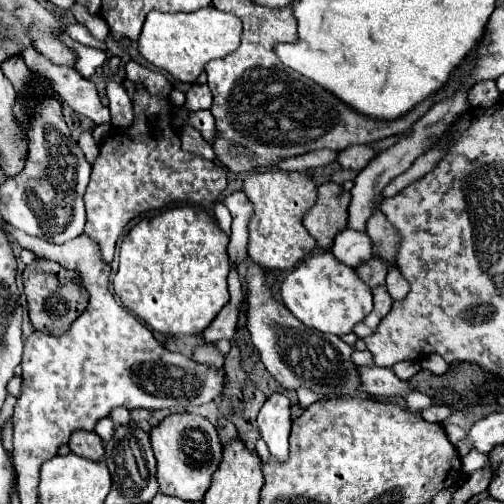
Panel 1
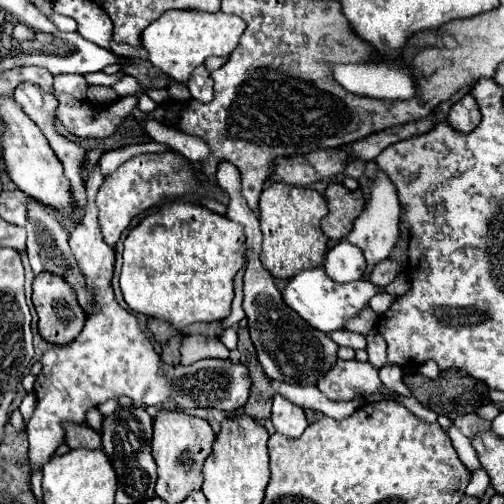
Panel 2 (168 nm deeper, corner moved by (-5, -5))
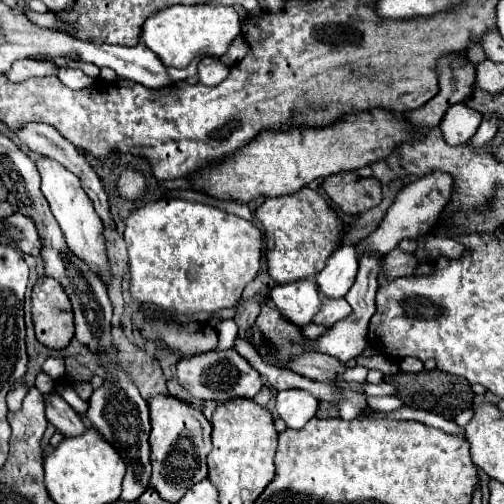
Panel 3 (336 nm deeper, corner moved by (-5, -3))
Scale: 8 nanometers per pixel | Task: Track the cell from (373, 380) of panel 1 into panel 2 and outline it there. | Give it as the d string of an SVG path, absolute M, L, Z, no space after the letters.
M338 361L318 383L318 389L330 401L352 401L356 395L370 397L382 395L384 383L378 375L378 369L370 363L352 361Z

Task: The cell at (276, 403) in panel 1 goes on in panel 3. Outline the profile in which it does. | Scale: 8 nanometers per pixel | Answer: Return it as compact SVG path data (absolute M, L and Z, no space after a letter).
M304 389L278 391L276 411L290 429L302 429L316 415L318 399Z

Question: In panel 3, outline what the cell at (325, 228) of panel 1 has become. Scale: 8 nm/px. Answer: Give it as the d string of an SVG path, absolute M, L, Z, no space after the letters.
M340 171L322 183L328 197L350 215L364 213L382 201L380 181L374 177L360 177L356 171Z

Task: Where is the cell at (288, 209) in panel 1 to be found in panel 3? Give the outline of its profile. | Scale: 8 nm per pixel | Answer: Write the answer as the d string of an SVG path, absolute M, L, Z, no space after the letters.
M308 187L292 195L266 197L266 201L256 209L256 217L266 229L268 273L276 283L292 283L318 275L328 257L342 245L344 223L320 193Z

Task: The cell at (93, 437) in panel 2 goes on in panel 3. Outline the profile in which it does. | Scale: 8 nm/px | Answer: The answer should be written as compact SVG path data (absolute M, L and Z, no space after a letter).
M46 393L44 395L44 407L46 407L46 419L56 425L56 429L64 437L76 437L84 433L84 423L80 415L56 393Z

